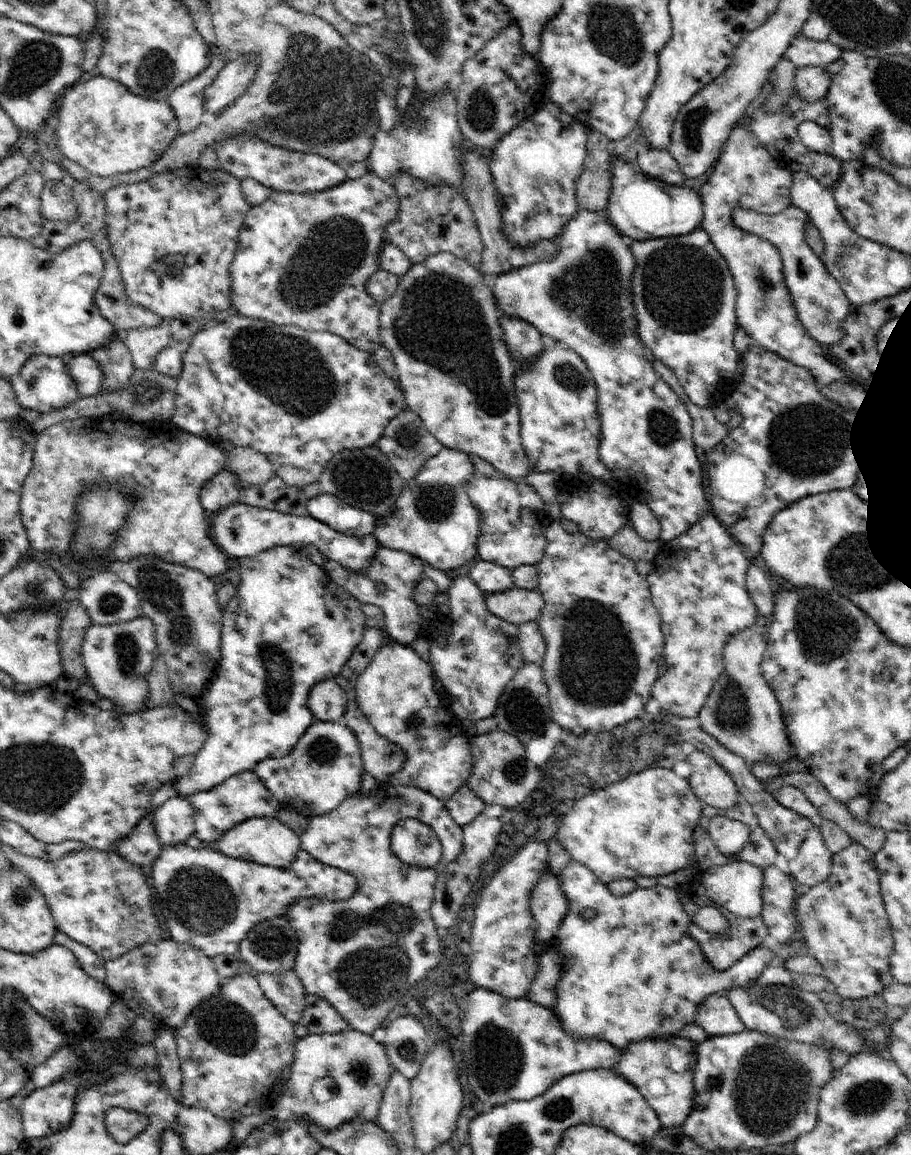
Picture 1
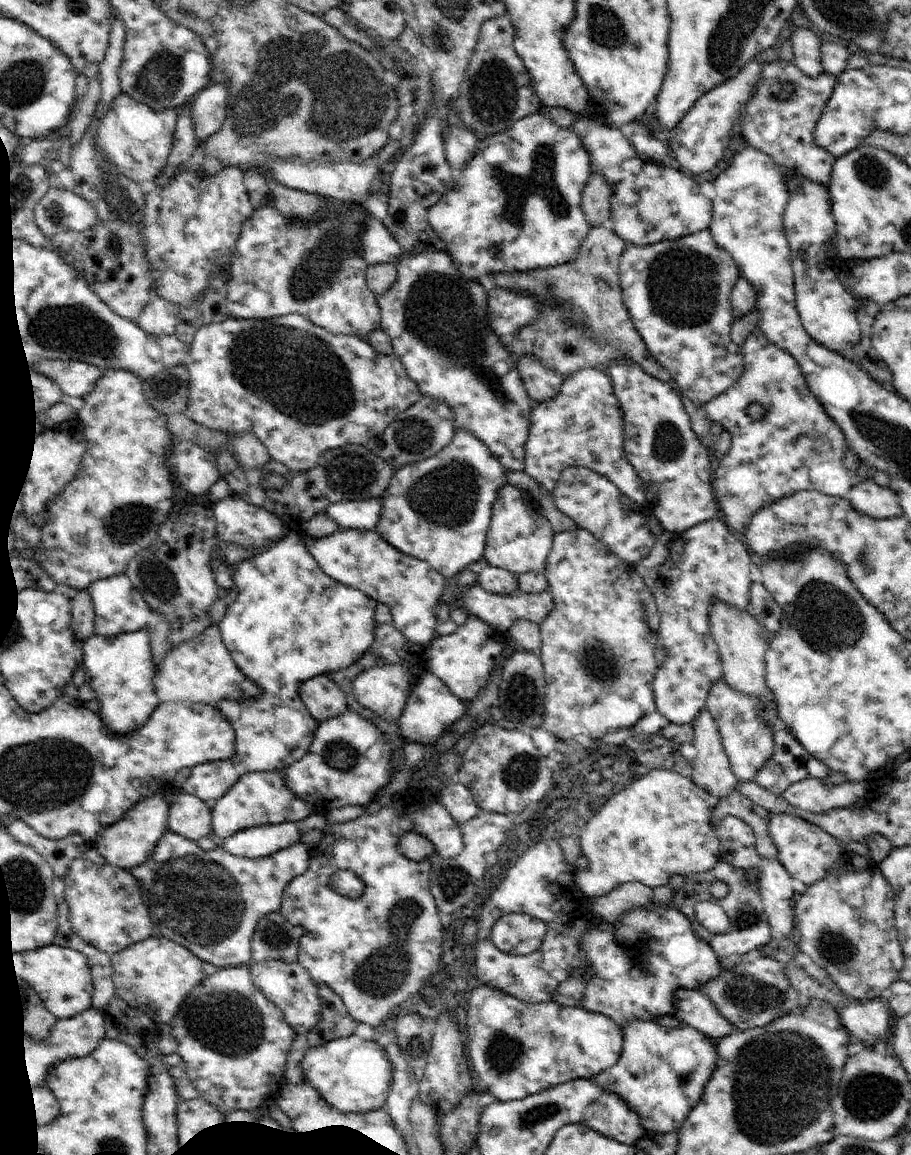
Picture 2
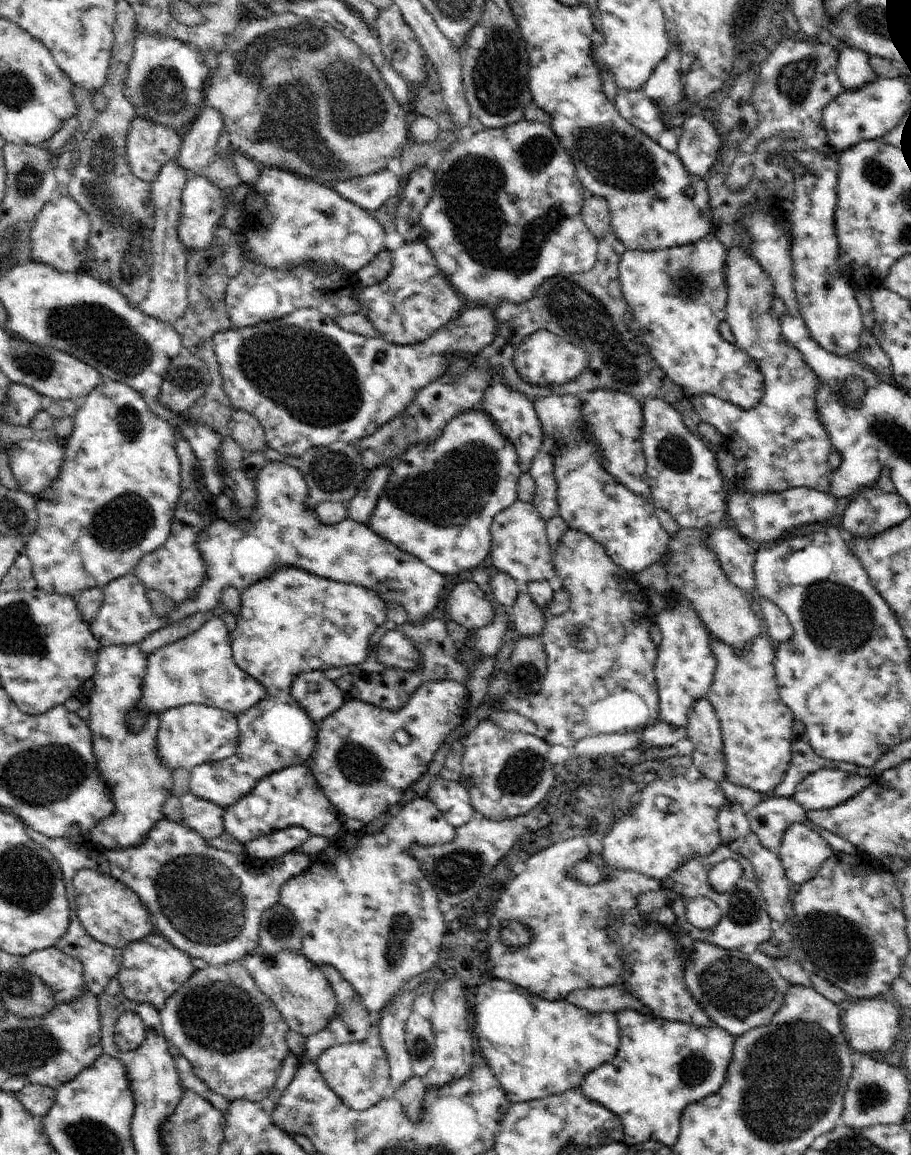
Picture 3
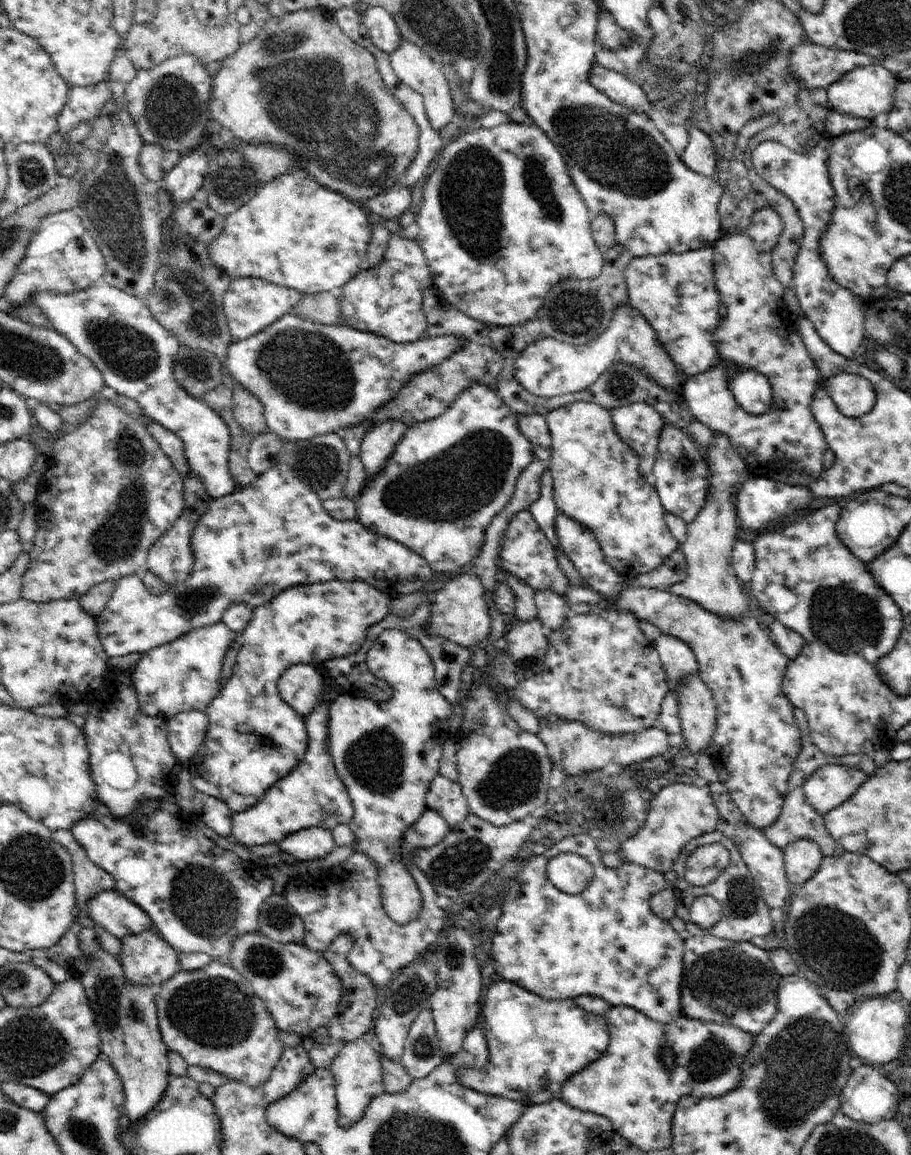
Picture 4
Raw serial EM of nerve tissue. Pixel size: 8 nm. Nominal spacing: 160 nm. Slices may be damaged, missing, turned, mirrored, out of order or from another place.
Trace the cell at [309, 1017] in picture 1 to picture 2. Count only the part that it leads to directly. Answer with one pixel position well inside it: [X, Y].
[335, 1023]

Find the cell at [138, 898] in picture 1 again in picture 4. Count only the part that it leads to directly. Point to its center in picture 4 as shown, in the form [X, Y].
[114, 912]

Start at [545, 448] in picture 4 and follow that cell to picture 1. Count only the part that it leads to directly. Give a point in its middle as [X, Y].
[442, 326]

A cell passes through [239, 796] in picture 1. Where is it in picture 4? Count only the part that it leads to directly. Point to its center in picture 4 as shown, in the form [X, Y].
[313, 796]

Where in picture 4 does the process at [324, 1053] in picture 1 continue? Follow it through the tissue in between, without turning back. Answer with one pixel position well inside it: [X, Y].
[358, 1069]

